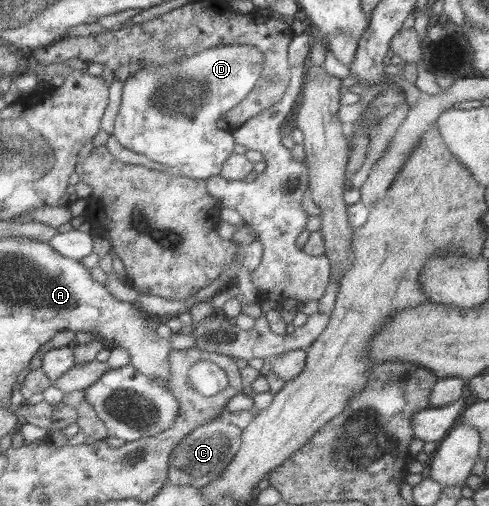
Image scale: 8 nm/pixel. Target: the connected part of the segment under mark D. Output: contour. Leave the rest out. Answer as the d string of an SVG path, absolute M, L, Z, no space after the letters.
M227 45L216 48L207 49L204 52L191 56L181 63L171 63L165 67L151 67L136 72L132 78L124 77L124 90L122 94L121 107L115 119L115 127L113 135L117 138L118 143L125 149L144 155L152 165L162 167L169 171L175 171L183 176L190 176L194 179L207 179L221 174L225 166L225 162L229 160L229 156L236 153L237 140L234 133L227 132L218 124L223 114L236 108L237 105L243 103L251 95L251 92L256 88L257 82L261 79L265 68L265 54L255 46L250 45Z

